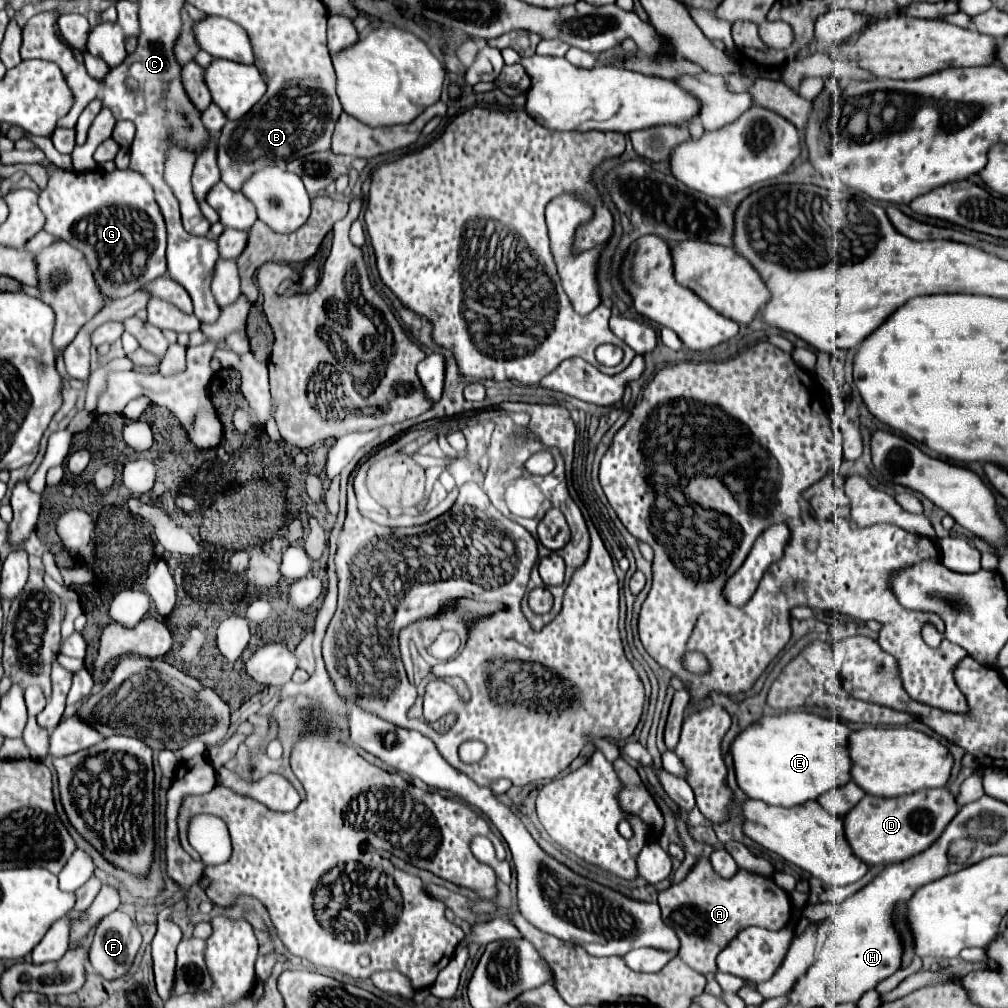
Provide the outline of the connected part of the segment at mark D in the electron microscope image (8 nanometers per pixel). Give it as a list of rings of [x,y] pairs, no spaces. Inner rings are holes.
[[[947,788],[921,790],[899,798],[865,794],[865,798],[845,816],[845,834],[855,856],[869,866],[885,866],[921,854],[943,834],[957,812],[959,804]]]

